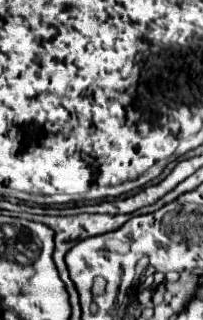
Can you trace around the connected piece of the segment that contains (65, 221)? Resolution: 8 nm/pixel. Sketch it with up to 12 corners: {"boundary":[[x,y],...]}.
{"boundary":[[34,215],[55,231],[55,267],[73,301],[79,299],[65,253],[81,239],[109,233],[133,215]]}

